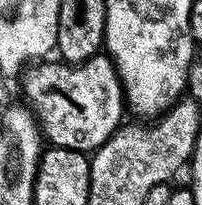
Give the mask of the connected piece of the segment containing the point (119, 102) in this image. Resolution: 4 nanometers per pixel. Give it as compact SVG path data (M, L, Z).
M98 52L82 65L68 65L58 59L34 63L21 74L25 104L47 142L56 149L71 149L90 155L123 124L124 94L114 61Z

